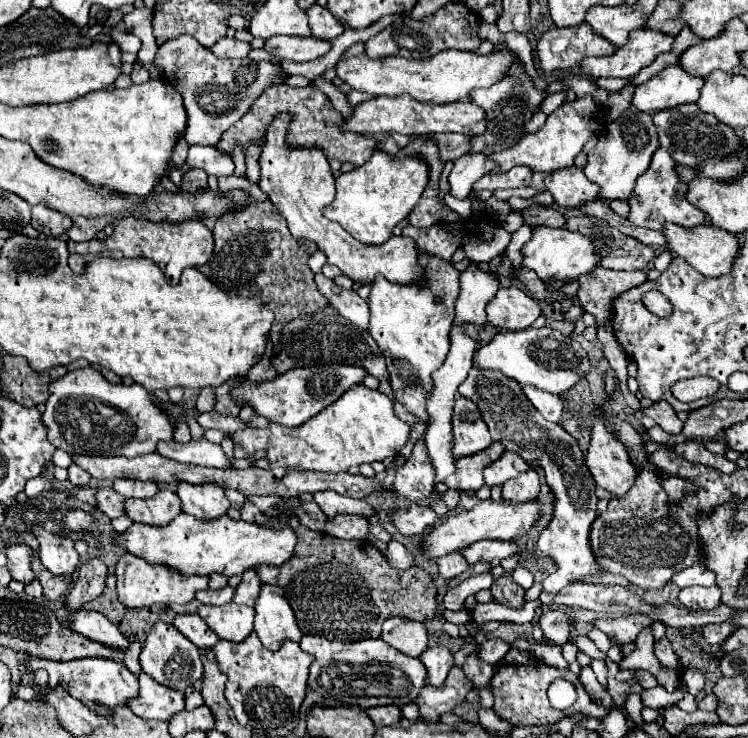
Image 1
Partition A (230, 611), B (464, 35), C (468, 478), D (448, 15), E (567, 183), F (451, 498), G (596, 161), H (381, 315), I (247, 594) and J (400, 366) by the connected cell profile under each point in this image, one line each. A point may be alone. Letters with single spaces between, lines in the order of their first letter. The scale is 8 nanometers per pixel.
A
B D
C
E
F
G
H J
I

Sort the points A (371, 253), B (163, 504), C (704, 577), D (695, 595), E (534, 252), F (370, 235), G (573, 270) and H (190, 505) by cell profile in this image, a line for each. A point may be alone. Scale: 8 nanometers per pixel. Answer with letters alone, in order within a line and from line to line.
A
B
C
D
E G
F
H

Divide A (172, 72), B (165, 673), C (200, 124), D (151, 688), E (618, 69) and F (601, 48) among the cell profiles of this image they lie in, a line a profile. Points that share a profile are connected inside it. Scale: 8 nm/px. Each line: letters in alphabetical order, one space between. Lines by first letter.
A C
B
D
E
F

